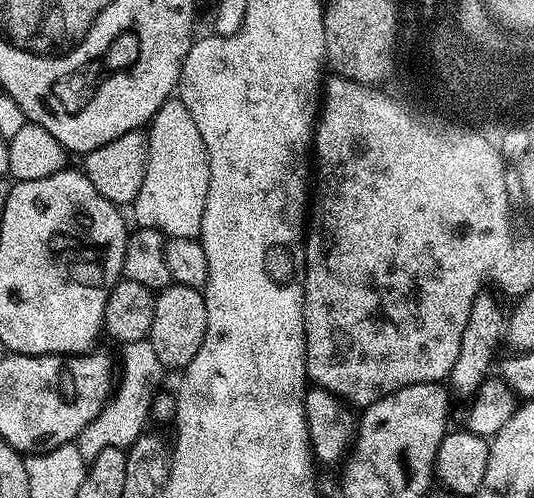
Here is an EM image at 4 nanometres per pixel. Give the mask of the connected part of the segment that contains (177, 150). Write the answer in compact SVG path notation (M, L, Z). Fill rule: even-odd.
M165 100L148 125L147 170L138 197L132 203L133 223L140 228L158 228L170 238L201 237L208 198L210 167L204 138L181 100Z

